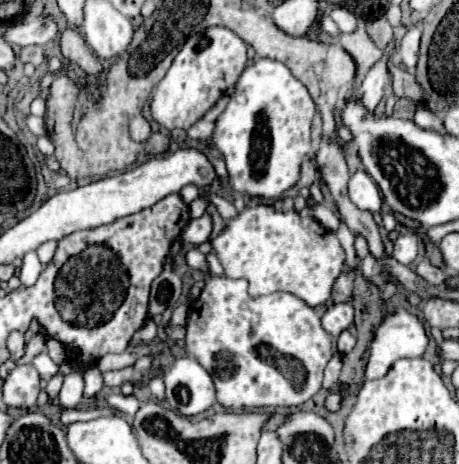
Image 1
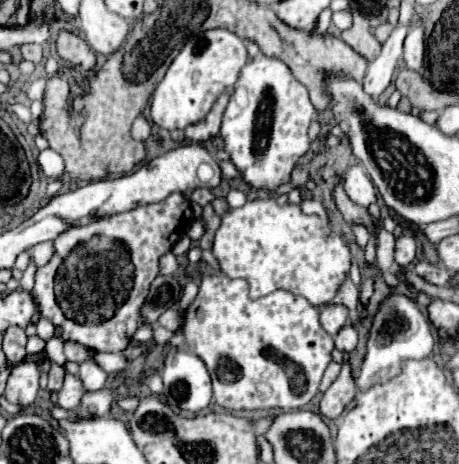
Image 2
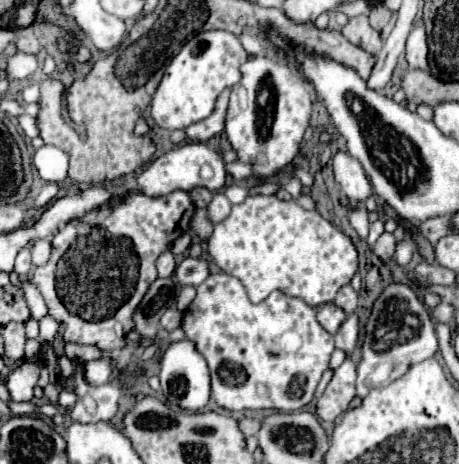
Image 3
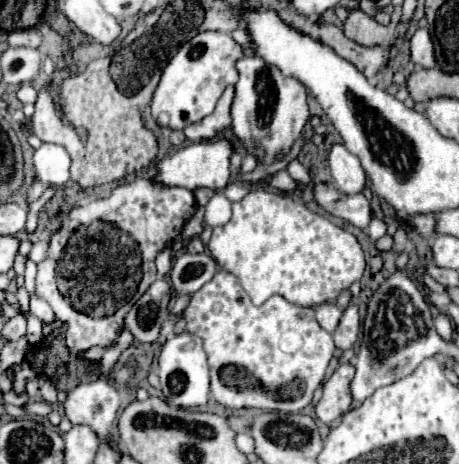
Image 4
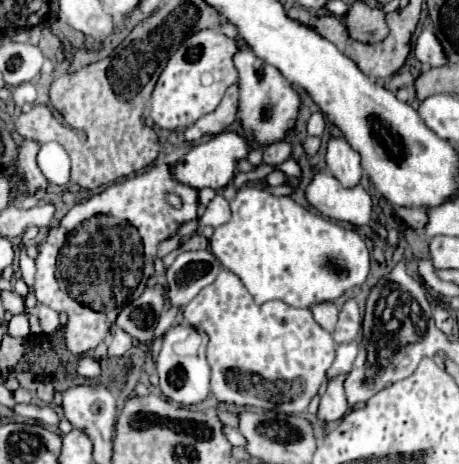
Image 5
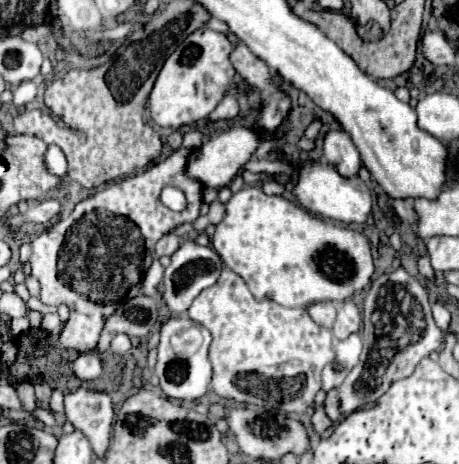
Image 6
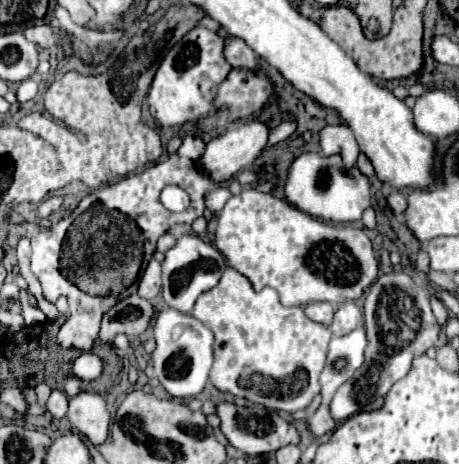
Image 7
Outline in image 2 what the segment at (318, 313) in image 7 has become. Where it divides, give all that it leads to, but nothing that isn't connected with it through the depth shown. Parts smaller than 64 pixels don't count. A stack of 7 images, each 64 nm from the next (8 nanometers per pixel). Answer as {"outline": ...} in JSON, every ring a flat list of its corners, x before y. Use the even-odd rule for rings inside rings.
{"outline":[[326,304,320,310,320,324,328,334,336,334,348,322,348,310,340,304]]}

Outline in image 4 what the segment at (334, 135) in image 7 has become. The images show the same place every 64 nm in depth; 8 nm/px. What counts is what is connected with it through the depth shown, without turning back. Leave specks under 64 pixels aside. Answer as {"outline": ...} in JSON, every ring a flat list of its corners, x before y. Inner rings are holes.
{"outline":[[334,144,328,156,328,166,336,188,344,194,358,194,364,190,366,174,360,166,360,160,346,150,344,144]]}

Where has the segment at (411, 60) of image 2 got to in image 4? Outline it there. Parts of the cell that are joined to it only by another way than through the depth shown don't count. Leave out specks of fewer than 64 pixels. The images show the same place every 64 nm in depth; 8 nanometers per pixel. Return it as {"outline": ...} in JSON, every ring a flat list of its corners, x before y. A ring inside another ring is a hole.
{"outline":[[418,28,410,40,410,54,412,62,420,64,424,68,434,68,436,66,436,52,432,48,432,38,428,28]]}

